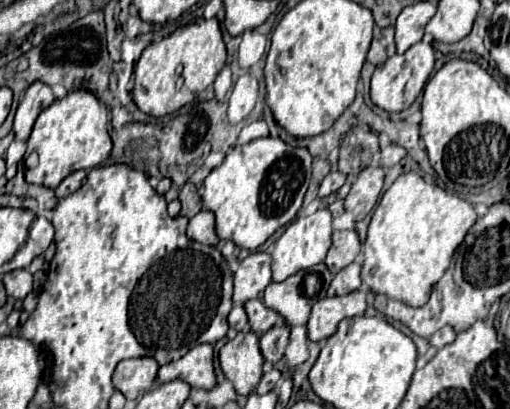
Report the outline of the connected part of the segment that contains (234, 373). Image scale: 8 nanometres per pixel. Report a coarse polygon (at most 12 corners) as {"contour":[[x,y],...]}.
{"contour":[[239,331],[219,349],[237,393],[253,393],[263,375],[257,335]]}

